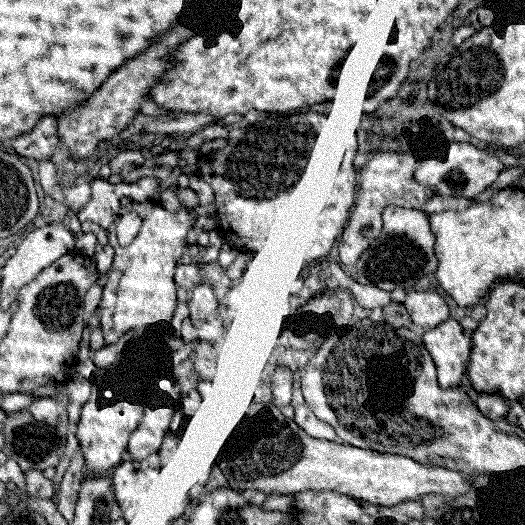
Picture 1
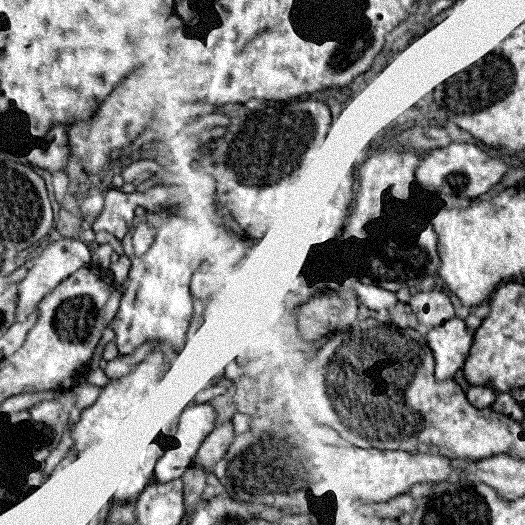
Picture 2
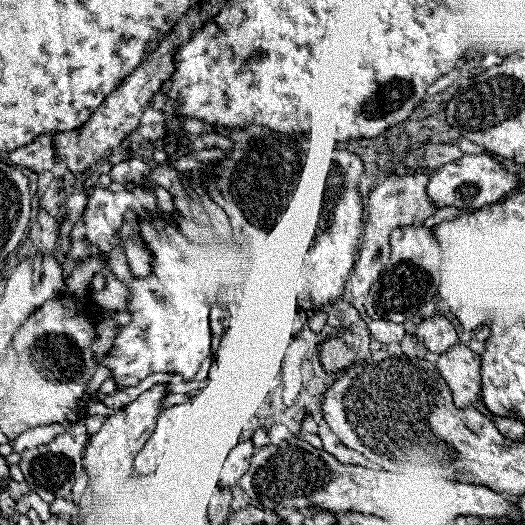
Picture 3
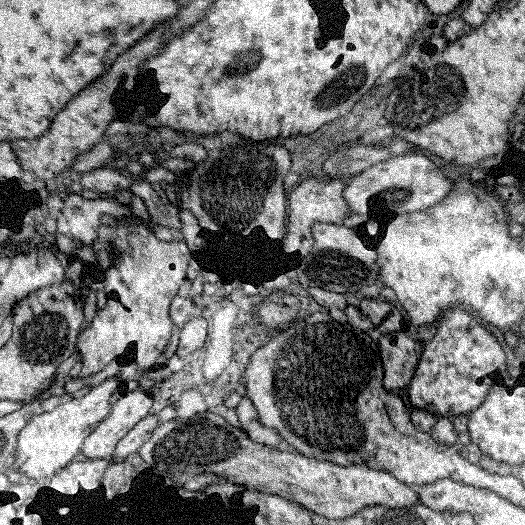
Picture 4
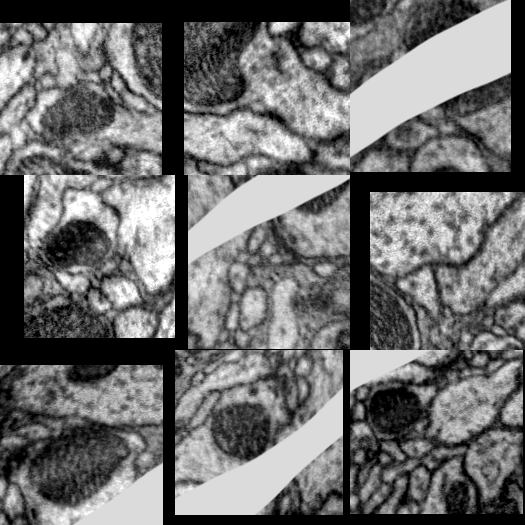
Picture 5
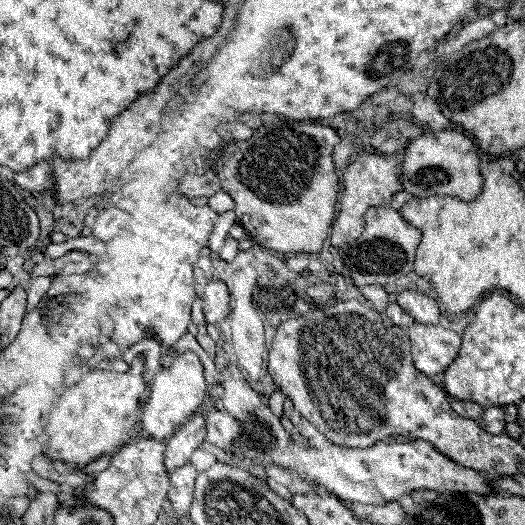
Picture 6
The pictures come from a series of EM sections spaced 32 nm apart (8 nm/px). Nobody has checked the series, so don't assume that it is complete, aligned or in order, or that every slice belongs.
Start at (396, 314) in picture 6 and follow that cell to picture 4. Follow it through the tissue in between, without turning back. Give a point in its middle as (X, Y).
(357, 319)

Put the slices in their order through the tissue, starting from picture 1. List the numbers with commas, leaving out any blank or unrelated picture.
1, 2, 3, 4, 5, 6

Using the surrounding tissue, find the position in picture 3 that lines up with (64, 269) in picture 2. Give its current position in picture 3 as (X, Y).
(30, 300)

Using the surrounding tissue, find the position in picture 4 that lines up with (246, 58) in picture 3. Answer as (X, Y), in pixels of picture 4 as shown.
(229, 64)

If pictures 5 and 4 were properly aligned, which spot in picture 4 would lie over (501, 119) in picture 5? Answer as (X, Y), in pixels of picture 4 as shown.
(457, 130)

